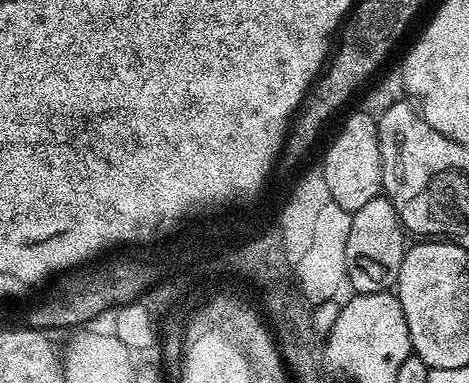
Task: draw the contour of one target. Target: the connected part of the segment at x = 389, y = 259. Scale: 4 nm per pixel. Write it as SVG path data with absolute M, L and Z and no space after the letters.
M386 196L369 200L352 215L350 234L346 241L347 285L357 294L391 291L398 280L406 249L406 231L400 223L396 204Z

